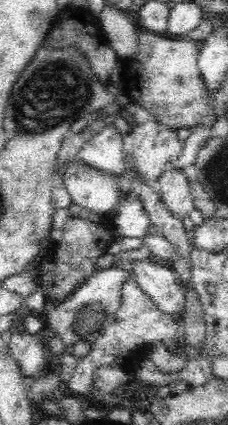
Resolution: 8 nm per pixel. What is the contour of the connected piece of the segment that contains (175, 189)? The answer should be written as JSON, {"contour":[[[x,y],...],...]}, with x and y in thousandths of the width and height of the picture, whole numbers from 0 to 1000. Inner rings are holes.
{"contour":[[[789,393],[715,405],[689,426],[711,445],[711,478],[768,511],[829,513],[829,504],[855,492],[838,428],[811,400]]]}

